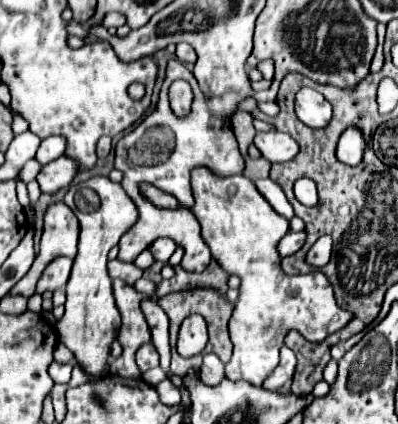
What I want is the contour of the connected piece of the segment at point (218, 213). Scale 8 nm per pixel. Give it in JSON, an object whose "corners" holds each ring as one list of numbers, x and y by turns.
{"corners":[[196,167,190,175,190,185,196,199,192,209,200,221,202,239,212,249,212,257,220,263,220,267,242,279,240,297,234,305,234,313,228,323,228,333,234,345,234,353,226,365,226,377,236,381,244,379,258,387,278,365,278,351,284,345,284,337,290,329,298,329,308,341,318,343,318,341,324,341,330,333,344,327,350,321,350,313,336,305,330,283,326,281,326,275,320,270,306,275,296,275,296,277,282,273,276,245,280,237,288,233,288,219,278,217,278,213,274,213,274,209,268,205,266,199,262,199,262,195,258,193,256,185,250,179,240,175,220,177,220,175,214,175,208,167]]}

